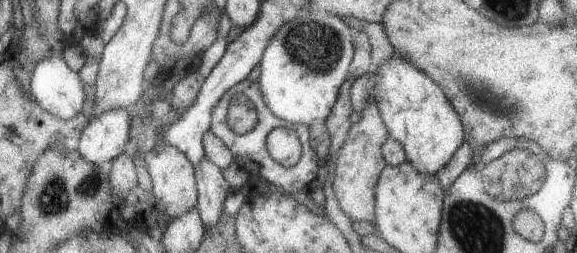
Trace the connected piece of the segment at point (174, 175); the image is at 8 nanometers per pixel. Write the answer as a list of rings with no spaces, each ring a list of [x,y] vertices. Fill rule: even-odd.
[[[157,143],[144,154],[144,166],[152,183],[152,197],[156,205],[162,208],[167,218],[180,217],[188,209],[196,209],[197,191],[194,179],[194,168],[188,158],[176,147],[166,143]]]

